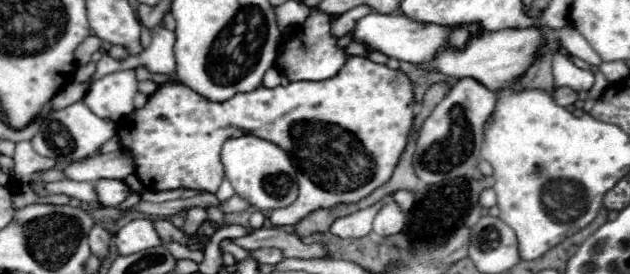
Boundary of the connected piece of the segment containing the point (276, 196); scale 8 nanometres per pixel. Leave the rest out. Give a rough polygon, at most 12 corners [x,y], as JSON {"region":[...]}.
{"region":[[253,134],[221,150],[225,178],[259,210],[295,202],[283,148]]}

